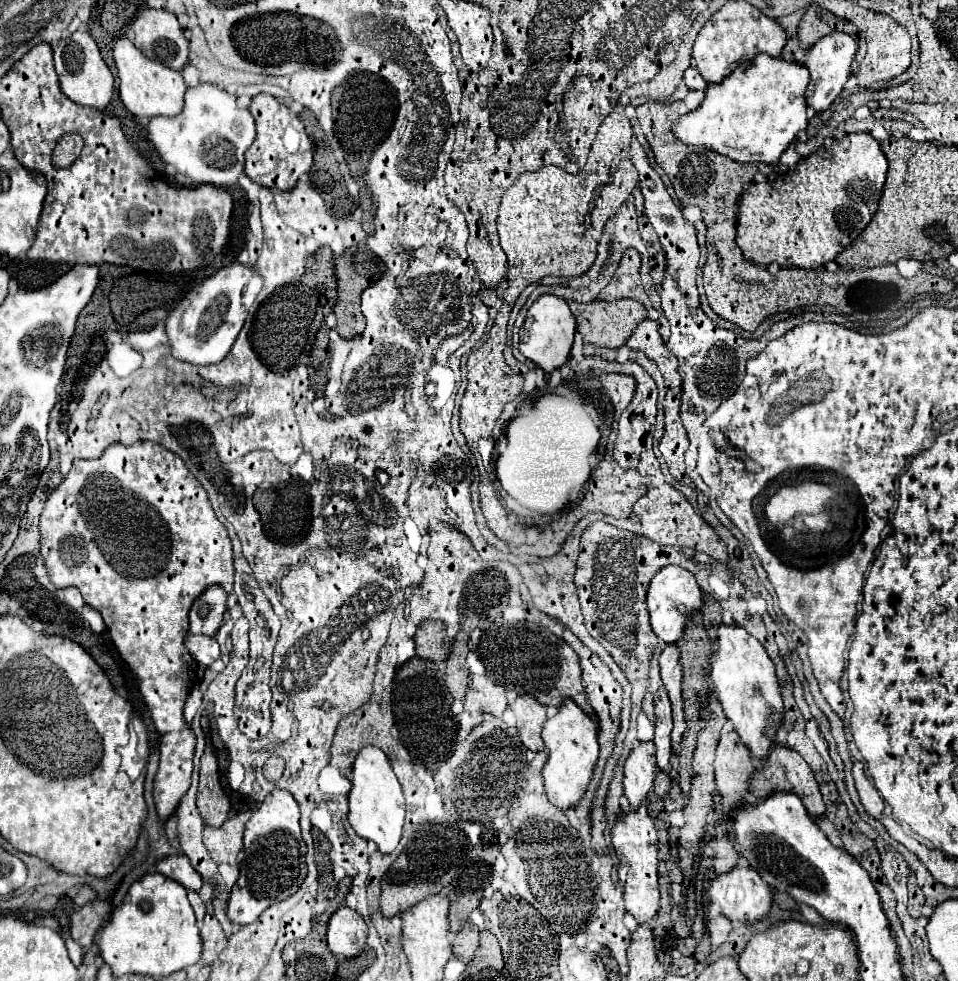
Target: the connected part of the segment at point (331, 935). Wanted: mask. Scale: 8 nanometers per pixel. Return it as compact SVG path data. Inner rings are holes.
M334 913L328 925L328 947L338 959L352 959L364 951L368 925L358 913Z

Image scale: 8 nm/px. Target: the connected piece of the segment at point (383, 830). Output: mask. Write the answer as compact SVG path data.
M368 745L358 753L354 767L352 767L352 791L348 799L350 799L348 819L354 831L362 839L376 843L380 853L392 853L402 835L406 801L404 801L400 783L392 771L392 765L382 749Z

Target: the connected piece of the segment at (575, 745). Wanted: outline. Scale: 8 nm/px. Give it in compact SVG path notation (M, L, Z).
M564 699L556 717L548 719L542 729L542 739L548 751L548 761L544 765L544 785L548 801L558 809L574 809L580 805L598 761L598 725L592 721L572 699Z

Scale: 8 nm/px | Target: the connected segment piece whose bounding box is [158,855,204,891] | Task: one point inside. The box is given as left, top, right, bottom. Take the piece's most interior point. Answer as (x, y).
(177, 867)

